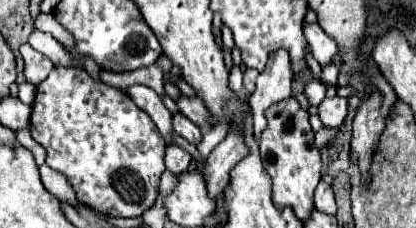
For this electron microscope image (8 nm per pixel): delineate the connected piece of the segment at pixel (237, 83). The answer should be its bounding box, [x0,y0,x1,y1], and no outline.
[229,66,243,94]

